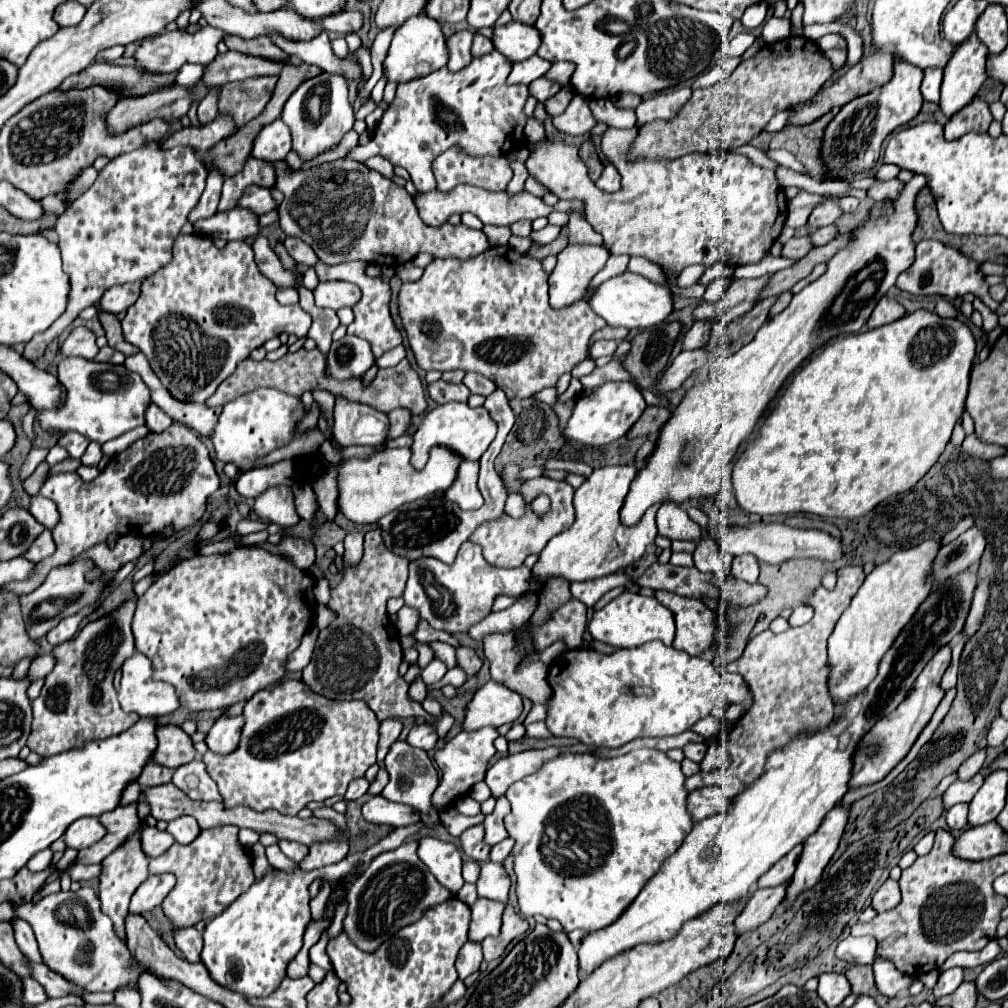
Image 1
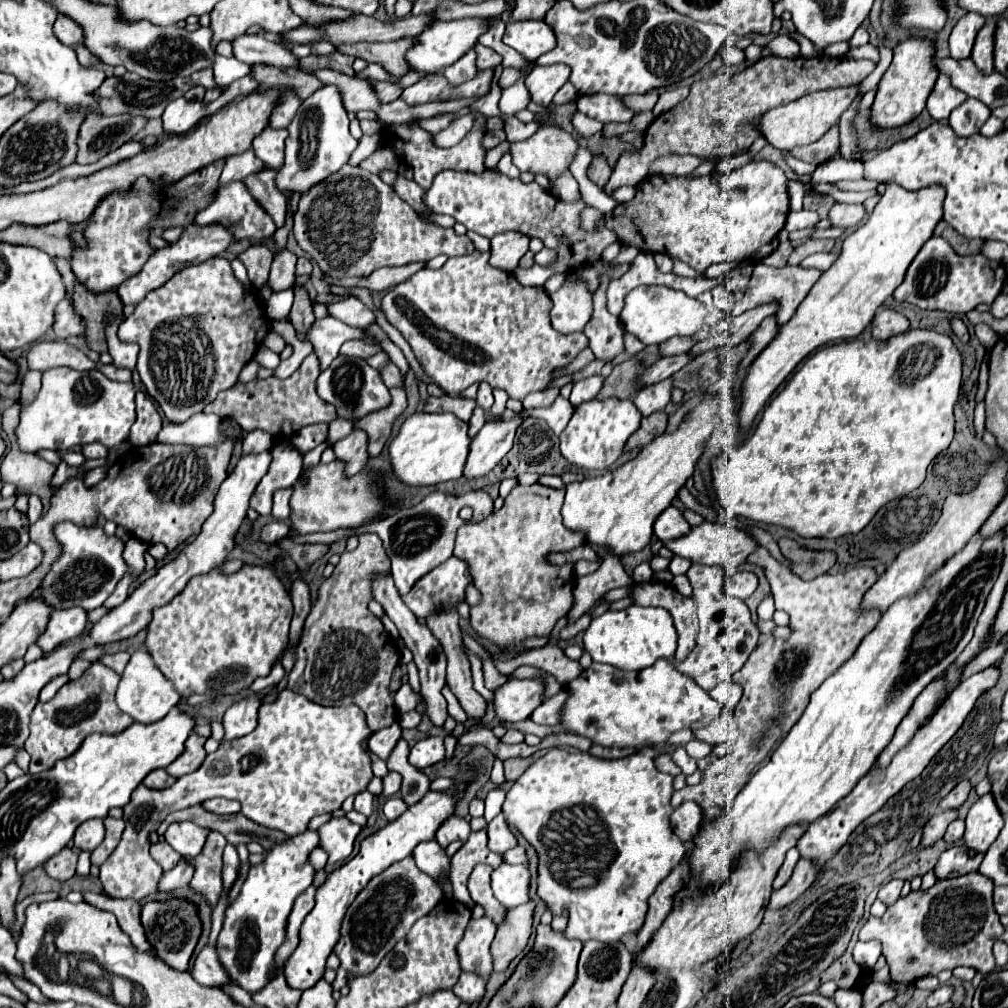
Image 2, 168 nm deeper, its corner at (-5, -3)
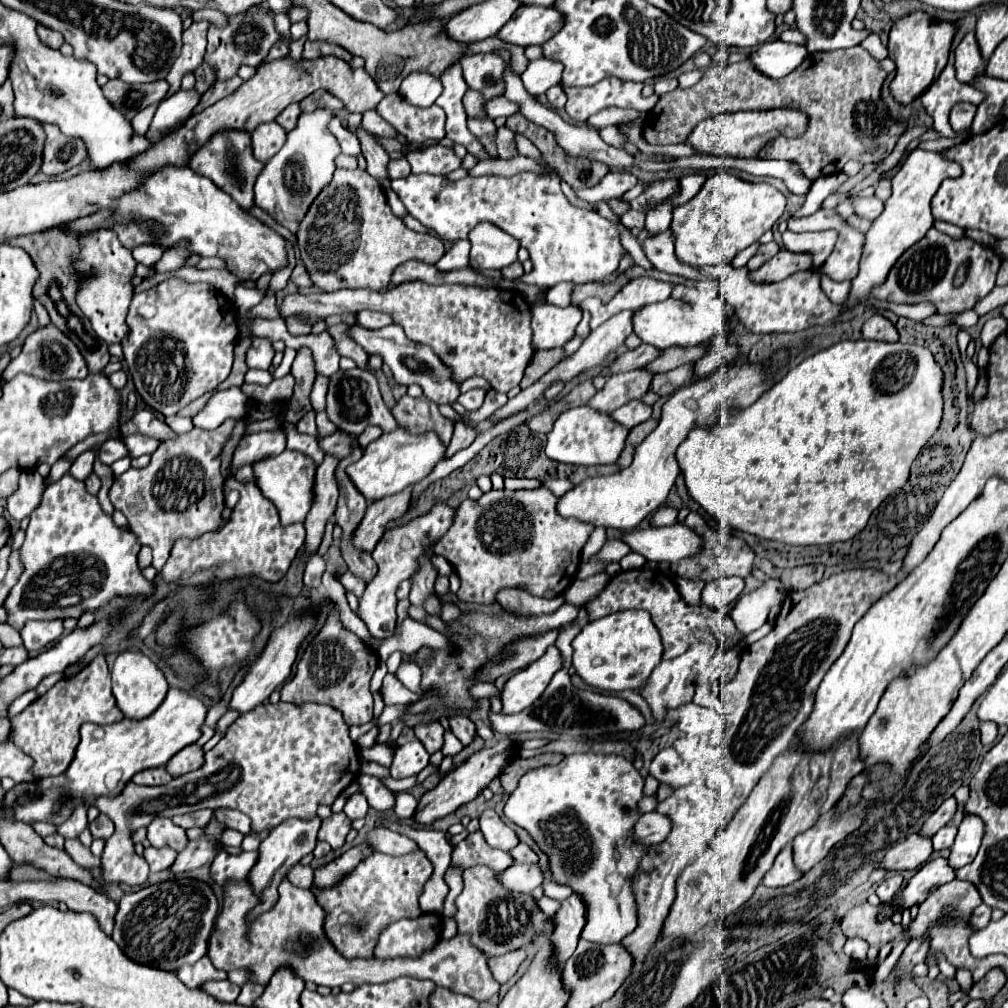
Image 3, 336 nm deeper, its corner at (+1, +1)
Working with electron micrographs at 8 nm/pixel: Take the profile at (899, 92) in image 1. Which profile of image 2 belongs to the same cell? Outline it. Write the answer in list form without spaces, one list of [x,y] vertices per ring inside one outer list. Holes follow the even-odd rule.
[[[907,38],[893,48],[893,62],[883,74],[879,92],[871,108],[871,122],[877,128],[897,128],[921,114],[935,86],[939,70],[935,66],[935,44],[927,38]]]

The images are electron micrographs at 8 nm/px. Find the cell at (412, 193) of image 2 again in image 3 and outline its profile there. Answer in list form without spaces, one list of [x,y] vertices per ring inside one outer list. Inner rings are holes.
[[[353,128],[353,132],[361,140],[361,152],[367,160],[367,172],[377,180],[387,180],[389,154],[363,128]]]

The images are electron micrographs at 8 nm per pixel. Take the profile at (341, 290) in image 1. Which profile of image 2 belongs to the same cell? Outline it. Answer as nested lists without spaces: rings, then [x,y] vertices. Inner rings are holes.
[[[351,296],[347,300],[341,300],[341,302],[335,302],[329,308],[329,314],[341,322],[347,322],[349,326],[361,326],[361,328],[367,328],[369,324],[375,324],[377,318],[373,314],[371,308],[367,308],[357,296]]]

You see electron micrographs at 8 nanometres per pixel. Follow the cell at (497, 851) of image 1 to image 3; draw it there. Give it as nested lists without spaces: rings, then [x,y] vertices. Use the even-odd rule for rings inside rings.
[[[519,842],[515,848],[511,848],[509,854],[515,862],[523,862],[523,864],[535,864],[537,862],[537,854],[523,842]]]

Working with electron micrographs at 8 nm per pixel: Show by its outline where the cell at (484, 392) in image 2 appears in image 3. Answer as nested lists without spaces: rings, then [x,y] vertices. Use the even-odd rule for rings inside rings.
[[[475,388],[475,390],[469,390],[467,394],[461,394],[457,398],[457,402],[465,408],[465,410],[479,410],[483,406],[483,398],[485,398],[485,392]]]

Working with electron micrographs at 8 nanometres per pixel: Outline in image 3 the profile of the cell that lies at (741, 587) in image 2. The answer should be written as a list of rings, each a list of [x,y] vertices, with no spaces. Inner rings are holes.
[[[739,576],[717,578],[717,580],[705,584],[701,598],[707,606],[729,606],[731,602],[735,602],[741,596],[743,586],[745,586],[745,582]]]

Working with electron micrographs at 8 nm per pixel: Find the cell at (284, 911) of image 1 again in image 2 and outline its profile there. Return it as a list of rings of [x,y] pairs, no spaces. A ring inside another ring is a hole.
[[[305,830],[267,850],[263,862],[249,868],[239,896],[225,912],[217,952],[233,982],[247,992],[257,992],[271,980],[269,974],[275,964],[275,952],[285,942],[287,916],[291,914],[295,898],[313,882],[315,868],[309,862],[309,854],[315,848],[319,848],[319,832]]]

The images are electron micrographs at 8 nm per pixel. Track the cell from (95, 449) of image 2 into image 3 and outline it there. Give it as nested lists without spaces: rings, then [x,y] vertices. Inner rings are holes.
[[[105,440],[103,444],[99,444],[99,448],[97,448],[97,456],[99,456],[99,460],[103,462],[103,464],[107,464],[107,466],[111,466],[115,460],[119,460],[119,458],[123,458],[123,456],[127,456],[129,452],[127,452],[127,448],[125,448],[125,444],[121,442],[121,440]]]

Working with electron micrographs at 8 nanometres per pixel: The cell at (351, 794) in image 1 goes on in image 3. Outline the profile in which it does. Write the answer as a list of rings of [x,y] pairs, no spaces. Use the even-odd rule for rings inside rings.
[[[357,792],[357,794],[353,794],[353,796],[347,800],[343,812],[345,812],[351,820],[355,820],[355,818],[365,818],[367,808],[369,808],[367,798],[365,798],[361,792]]]

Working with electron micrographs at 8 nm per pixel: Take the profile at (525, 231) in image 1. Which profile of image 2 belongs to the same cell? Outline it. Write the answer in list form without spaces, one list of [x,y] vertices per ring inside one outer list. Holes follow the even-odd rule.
[[[501,232],[491,238],[491,258],[489,264],[493,268],[513,272],[523,258],[523,254],[529,250],[529,238],[517,232]]]

